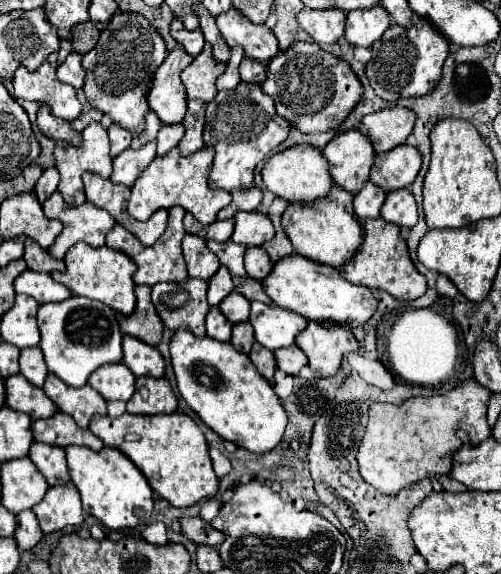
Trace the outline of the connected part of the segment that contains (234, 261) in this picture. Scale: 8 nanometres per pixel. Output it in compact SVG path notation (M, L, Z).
M207 241L207 247L211 253L215 253L219 257L219 261L231 271L231 275L247 275L245 273L245 267L243 267L243 255L245 255L245 249L243 245L235 243L235 241L225 241L225 243L217 243L217 241Z

